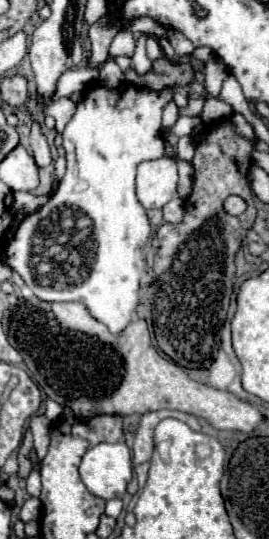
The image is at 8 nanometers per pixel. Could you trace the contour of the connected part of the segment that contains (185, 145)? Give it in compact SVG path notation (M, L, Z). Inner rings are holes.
M182 136L182 138L178 138L178 146L176 146L176 156L178 158L184 158L184 160L192 160L192 156L194 156L194 152L196 152L196 142L190 138L190 136Z

